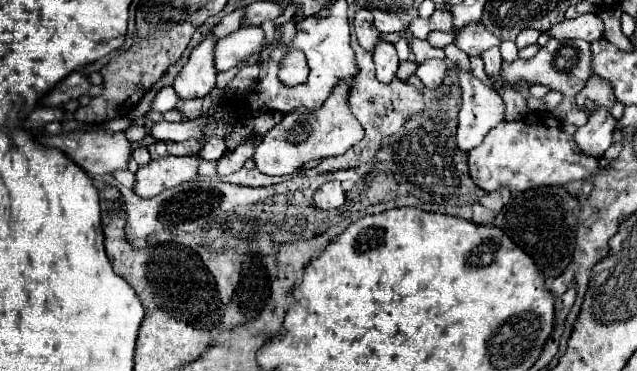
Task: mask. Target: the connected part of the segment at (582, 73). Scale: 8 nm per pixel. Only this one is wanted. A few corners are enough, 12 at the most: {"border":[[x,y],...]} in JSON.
{"border":[[551,39],[503,63],[497,83],[543,83],[575,97],[591,75],[591,43]]}

